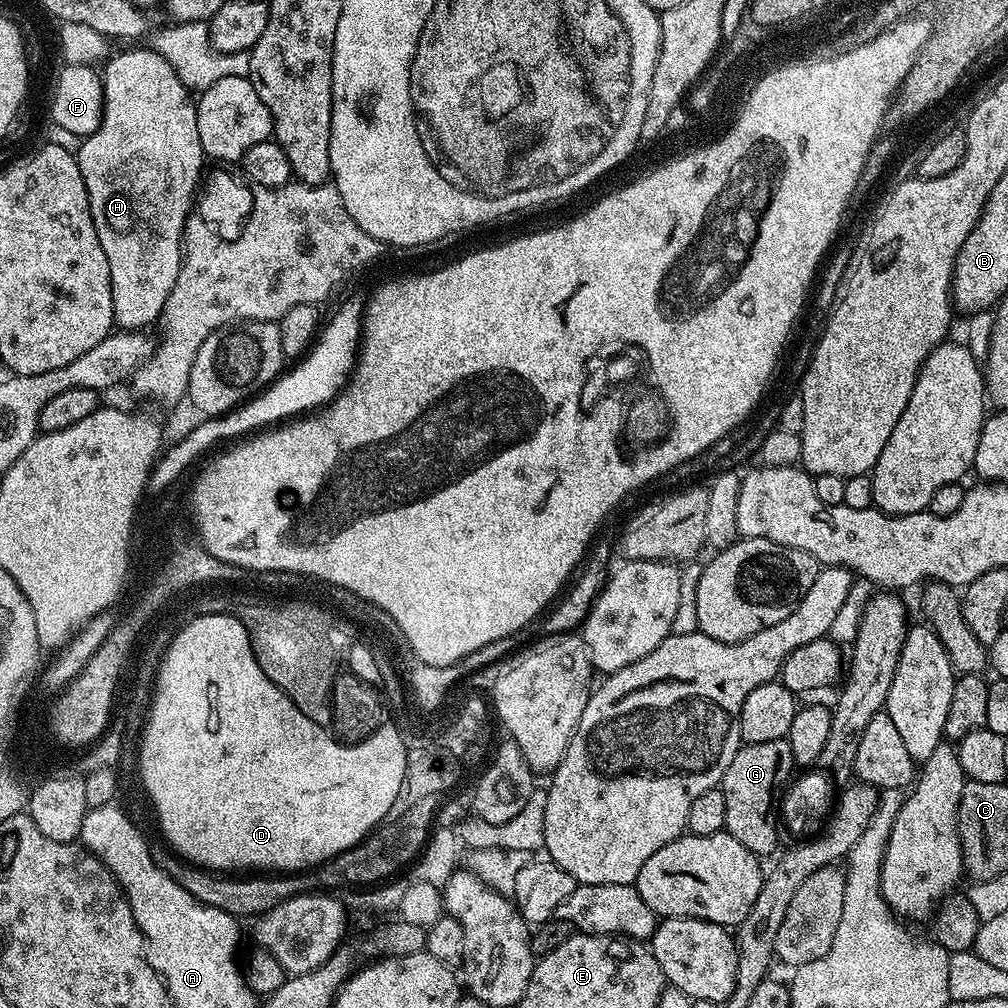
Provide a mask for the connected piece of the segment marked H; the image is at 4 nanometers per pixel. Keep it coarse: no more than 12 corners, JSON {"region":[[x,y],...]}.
{"region":[[151,47],[102,69],[75,149],[112,319],[164,315],[206,157]]}

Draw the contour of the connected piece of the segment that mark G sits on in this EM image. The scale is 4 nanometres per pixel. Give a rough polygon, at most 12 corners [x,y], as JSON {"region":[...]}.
{"region":[[787,739],[741,743],[722,781],[724,827],[777,851]]}

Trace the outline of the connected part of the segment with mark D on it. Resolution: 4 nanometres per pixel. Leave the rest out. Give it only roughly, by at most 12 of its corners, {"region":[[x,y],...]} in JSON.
{"region":[[226,614],[176,633],[138,776],[217,874],[319,868],[408,748],[310,722]]}

